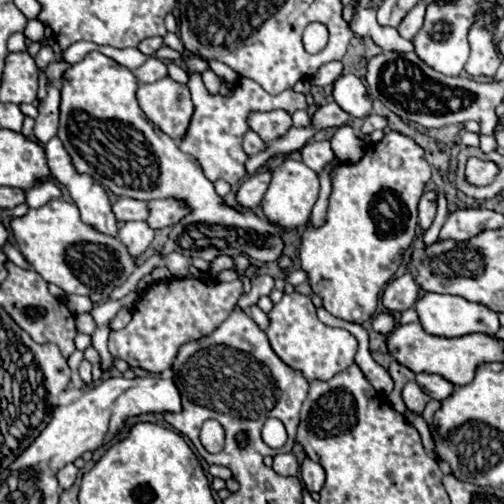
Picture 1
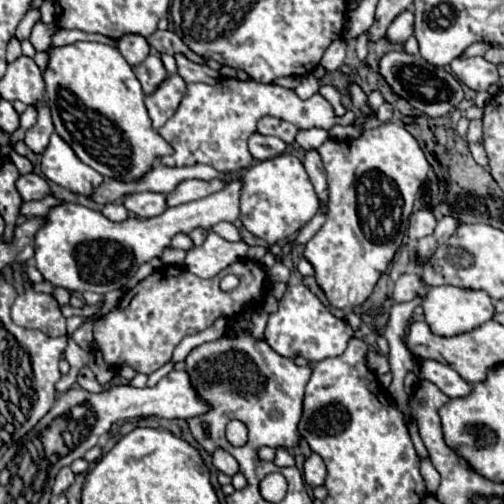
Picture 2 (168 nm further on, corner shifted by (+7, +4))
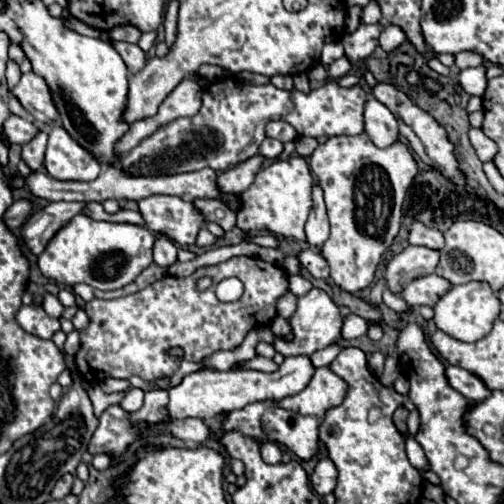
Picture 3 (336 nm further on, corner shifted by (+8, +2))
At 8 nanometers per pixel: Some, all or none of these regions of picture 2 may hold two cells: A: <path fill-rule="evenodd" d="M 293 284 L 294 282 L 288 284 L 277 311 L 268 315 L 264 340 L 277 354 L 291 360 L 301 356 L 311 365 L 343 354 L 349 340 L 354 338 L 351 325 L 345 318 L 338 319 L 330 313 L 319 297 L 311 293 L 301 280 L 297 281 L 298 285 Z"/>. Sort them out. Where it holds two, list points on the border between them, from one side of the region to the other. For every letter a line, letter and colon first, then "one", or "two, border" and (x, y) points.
A: one

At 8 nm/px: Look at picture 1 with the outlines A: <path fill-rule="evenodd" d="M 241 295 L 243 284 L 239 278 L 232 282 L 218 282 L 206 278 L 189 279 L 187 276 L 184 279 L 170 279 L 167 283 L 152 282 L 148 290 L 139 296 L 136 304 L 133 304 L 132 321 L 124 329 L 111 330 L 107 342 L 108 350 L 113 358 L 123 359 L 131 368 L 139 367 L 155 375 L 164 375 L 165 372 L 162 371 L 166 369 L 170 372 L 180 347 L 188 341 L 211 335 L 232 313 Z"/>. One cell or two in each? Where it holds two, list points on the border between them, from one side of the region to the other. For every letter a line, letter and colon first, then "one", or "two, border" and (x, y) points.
A: one

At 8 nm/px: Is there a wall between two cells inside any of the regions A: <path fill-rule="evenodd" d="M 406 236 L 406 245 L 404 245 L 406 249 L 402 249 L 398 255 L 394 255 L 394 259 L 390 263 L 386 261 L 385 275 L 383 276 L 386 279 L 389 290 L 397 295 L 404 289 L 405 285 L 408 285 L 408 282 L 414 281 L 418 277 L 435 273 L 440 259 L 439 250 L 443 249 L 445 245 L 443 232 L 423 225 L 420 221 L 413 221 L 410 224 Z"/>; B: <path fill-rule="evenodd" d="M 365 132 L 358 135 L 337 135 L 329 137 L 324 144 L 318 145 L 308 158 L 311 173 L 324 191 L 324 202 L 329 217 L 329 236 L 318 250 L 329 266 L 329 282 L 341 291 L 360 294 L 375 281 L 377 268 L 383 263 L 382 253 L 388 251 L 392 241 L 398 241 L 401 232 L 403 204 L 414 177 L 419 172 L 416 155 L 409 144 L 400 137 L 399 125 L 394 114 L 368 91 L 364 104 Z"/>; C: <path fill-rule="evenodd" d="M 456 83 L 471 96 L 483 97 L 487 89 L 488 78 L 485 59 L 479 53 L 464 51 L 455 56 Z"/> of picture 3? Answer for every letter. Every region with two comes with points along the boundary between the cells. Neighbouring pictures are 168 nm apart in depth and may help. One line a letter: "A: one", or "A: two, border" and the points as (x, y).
A: two, border (406, 244), (422, 245), (438, 250)
B: two, border (365, 132), (377, 146), (381, 147), (387, 146), (401, 138)
C: two, border (484, 66), (466, 67), (456, 71)

